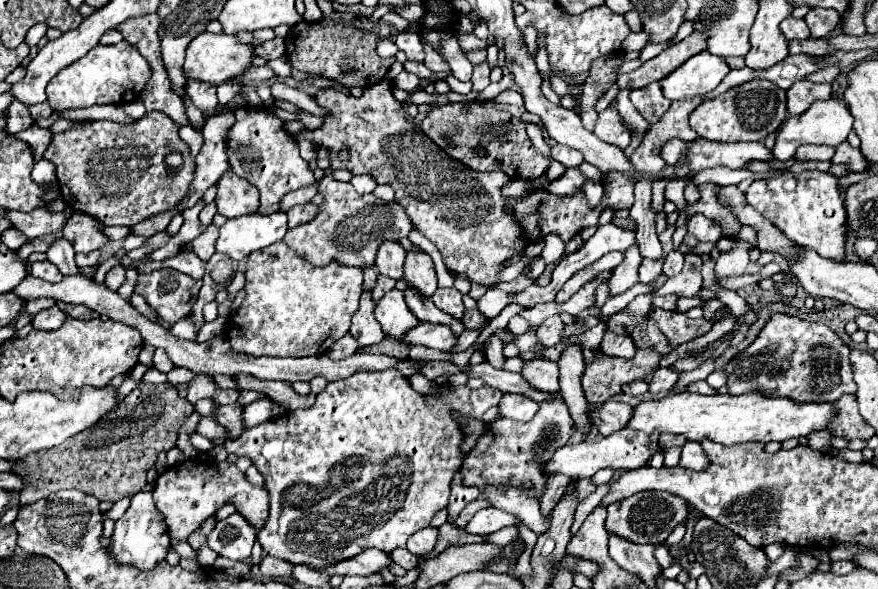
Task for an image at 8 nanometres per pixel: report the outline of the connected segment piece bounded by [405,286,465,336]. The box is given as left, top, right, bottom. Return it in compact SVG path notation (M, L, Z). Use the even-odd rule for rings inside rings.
M411 286L405 288L405 302L407 302L409 310L411 310L415 316L419 316L421 322L447 324L447 326L449 326L457 336L465 330L465 326L463 326L459 320L455 320L451 314L439 310L439 308L437 308L429 298L421 296L421 294L419 294L415 288L411 288Z

